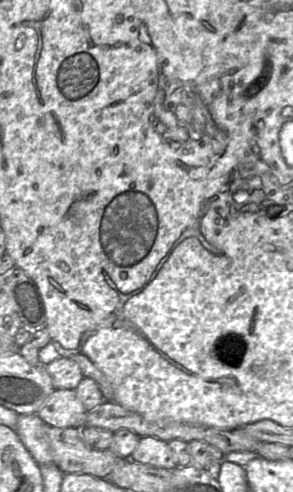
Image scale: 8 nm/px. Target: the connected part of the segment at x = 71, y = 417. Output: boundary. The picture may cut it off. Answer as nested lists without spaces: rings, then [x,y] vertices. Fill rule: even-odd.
[[[54,389],[36,413],[47,425],[82,428],[87,410],[72,389]]]

